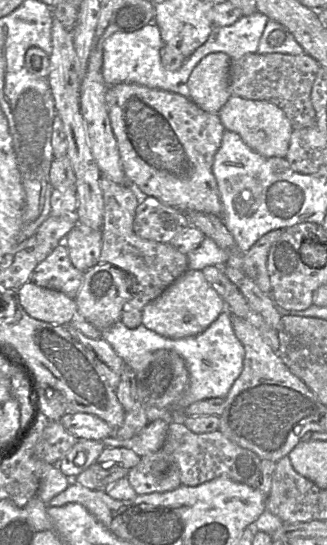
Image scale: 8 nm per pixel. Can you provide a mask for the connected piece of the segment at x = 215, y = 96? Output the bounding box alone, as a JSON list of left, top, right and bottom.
[187,53,232,114]

